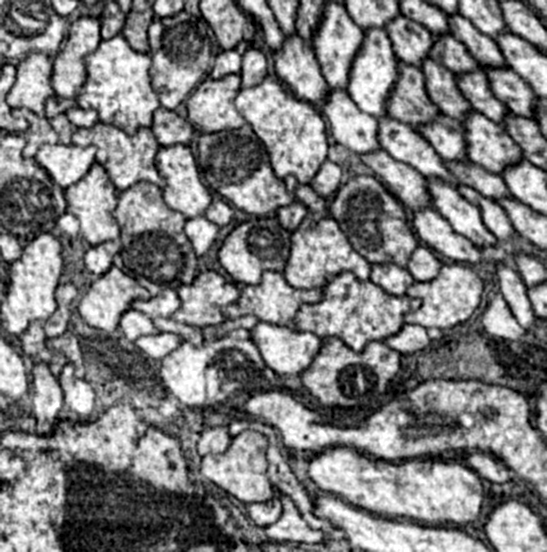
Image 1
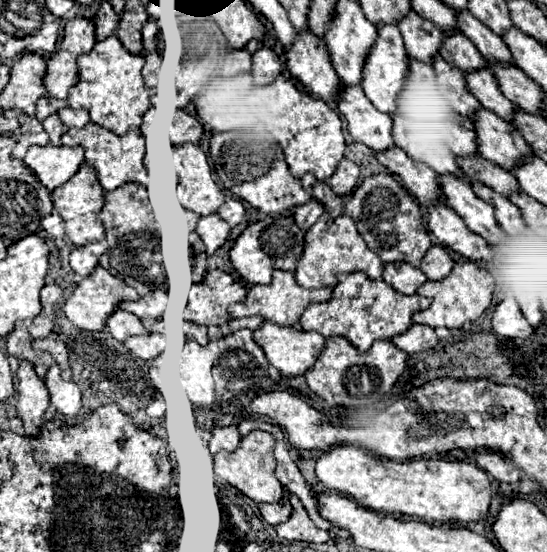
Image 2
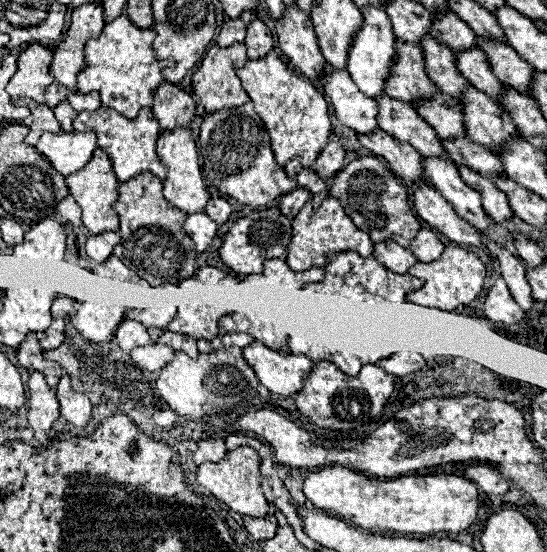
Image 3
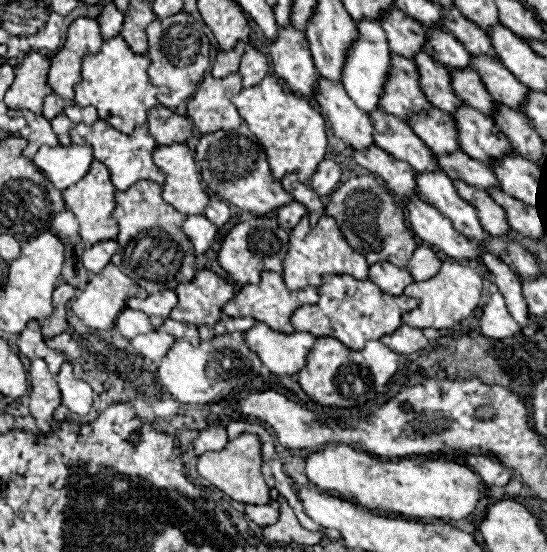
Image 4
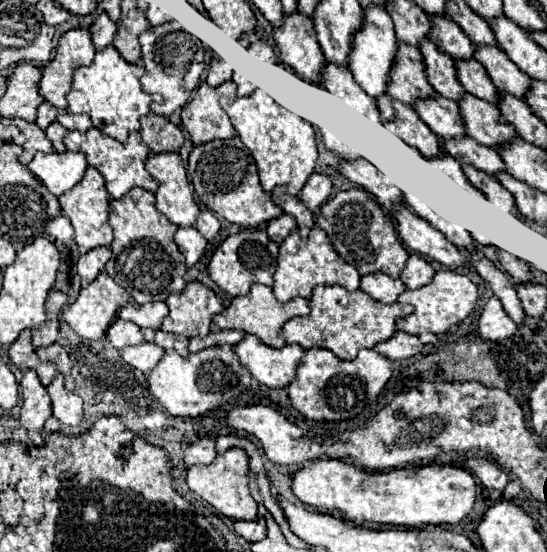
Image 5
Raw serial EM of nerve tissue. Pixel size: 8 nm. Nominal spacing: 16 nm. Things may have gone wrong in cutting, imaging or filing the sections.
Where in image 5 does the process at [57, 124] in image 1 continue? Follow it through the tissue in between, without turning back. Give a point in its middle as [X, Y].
[56, 133]

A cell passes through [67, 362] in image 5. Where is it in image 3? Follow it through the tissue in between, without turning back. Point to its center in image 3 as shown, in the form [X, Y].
[64, 355]

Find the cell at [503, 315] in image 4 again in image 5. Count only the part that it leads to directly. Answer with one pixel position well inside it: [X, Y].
[495, 325]

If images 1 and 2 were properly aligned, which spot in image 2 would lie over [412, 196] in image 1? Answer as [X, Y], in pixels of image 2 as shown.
[428, 195]

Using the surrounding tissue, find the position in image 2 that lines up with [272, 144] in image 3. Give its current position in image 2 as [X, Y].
[285, 158]

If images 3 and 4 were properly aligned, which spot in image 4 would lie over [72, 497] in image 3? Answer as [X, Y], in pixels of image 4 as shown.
[74, 486]

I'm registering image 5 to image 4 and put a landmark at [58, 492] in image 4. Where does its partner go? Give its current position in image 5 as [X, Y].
[49, 504]

